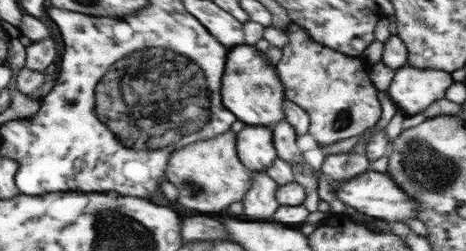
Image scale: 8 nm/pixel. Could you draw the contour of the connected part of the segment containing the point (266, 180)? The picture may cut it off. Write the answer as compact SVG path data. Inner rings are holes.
M255 172L253 178L253 187L243 197L245 215L251 221L272 221L275 212L280 208L279 200L277 199L278 183L271 178L266 172Z

